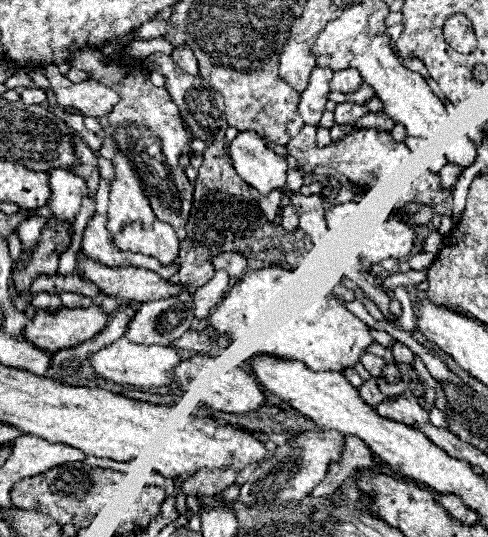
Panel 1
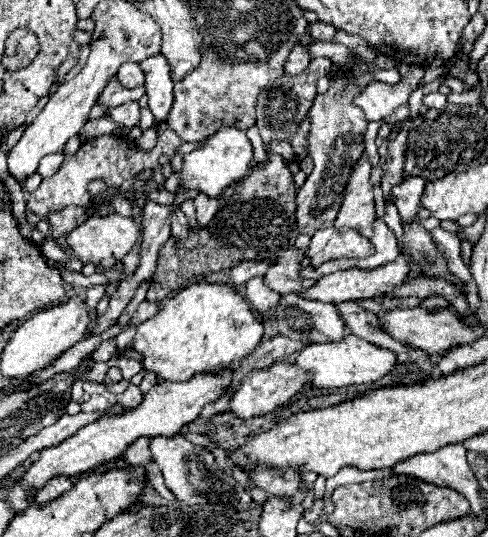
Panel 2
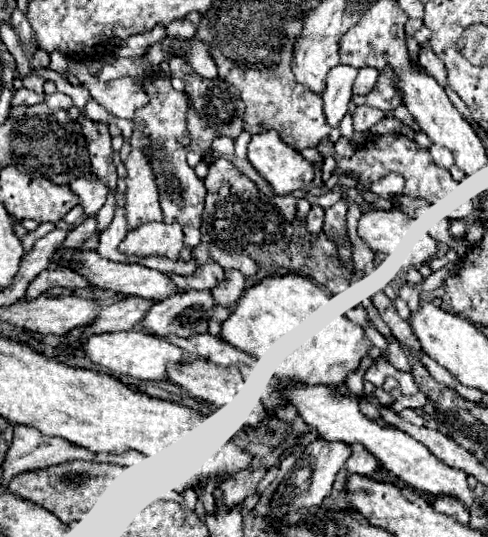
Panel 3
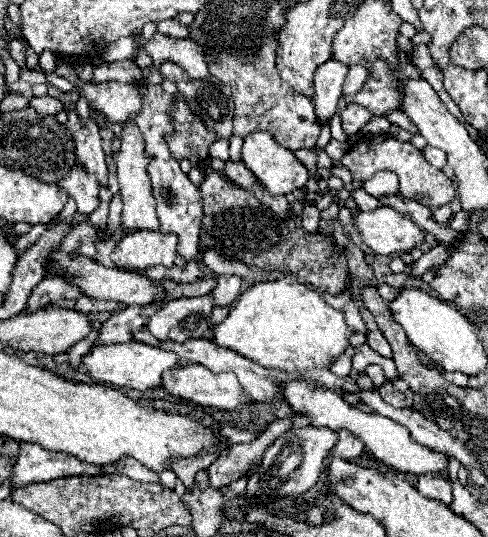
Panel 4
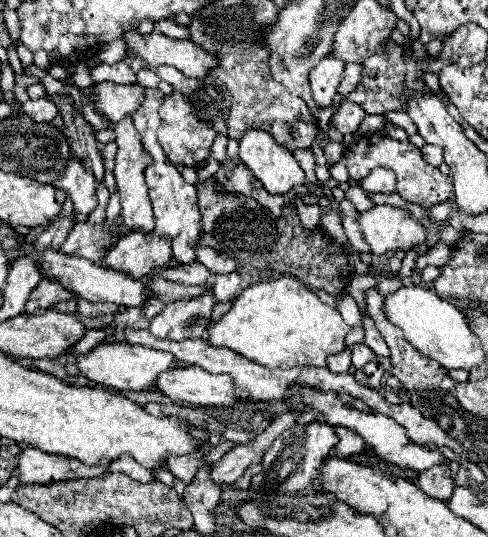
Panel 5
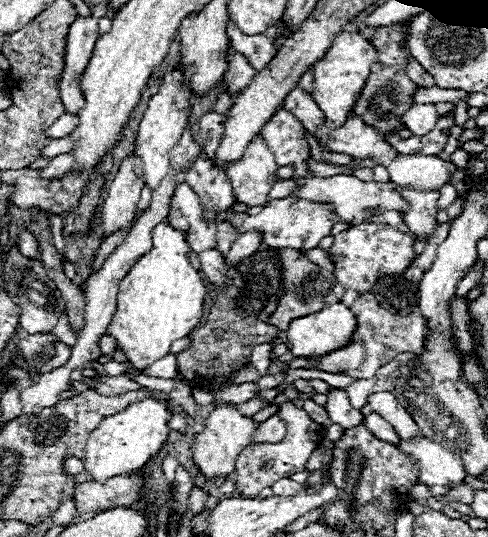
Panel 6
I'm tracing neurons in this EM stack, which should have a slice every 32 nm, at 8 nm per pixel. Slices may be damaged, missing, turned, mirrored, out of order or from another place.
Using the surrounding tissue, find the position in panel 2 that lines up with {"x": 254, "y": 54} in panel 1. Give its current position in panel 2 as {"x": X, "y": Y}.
{"x": 224, "y": 45}

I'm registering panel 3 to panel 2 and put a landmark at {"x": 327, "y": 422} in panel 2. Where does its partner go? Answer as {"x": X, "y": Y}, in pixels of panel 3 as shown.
{"x": 157, "y": 413}

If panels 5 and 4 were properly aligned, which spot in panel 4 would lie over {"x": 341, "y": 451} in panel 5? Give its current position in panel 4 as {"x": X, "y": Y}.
{"x": 341, "y": 452}

